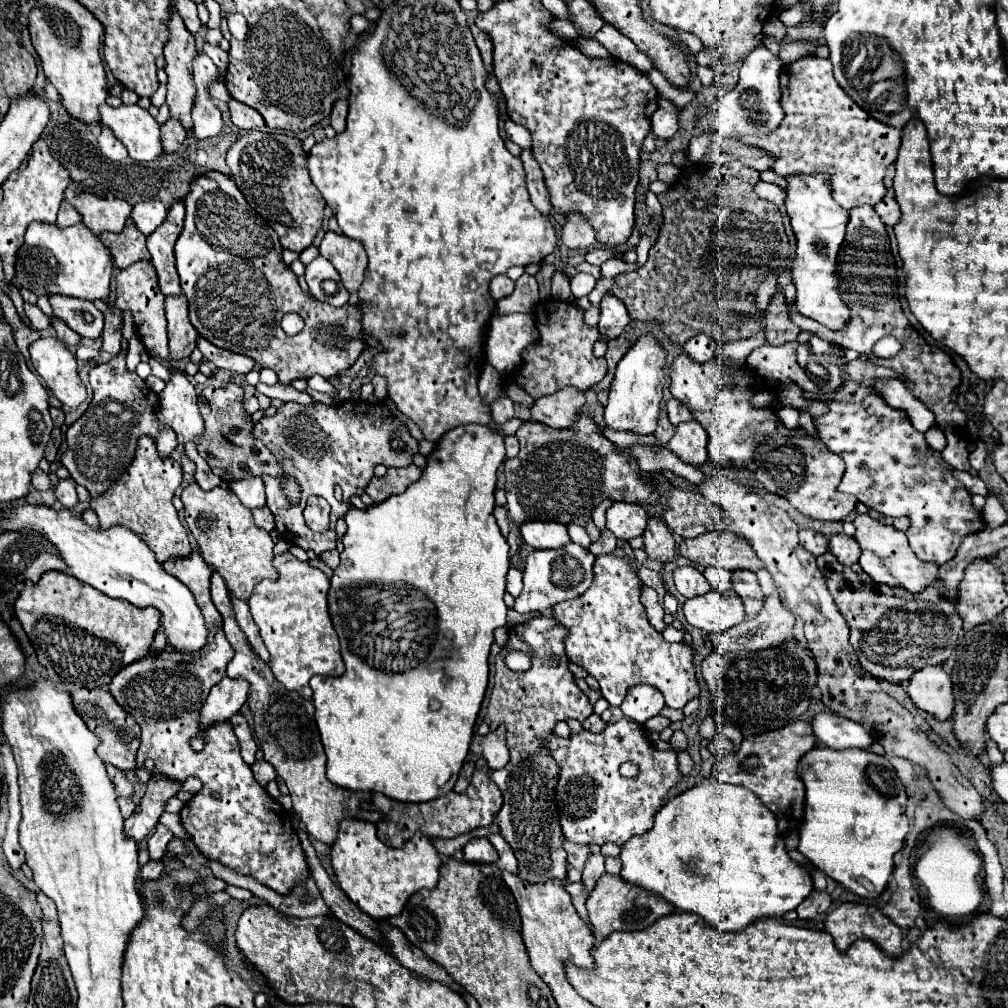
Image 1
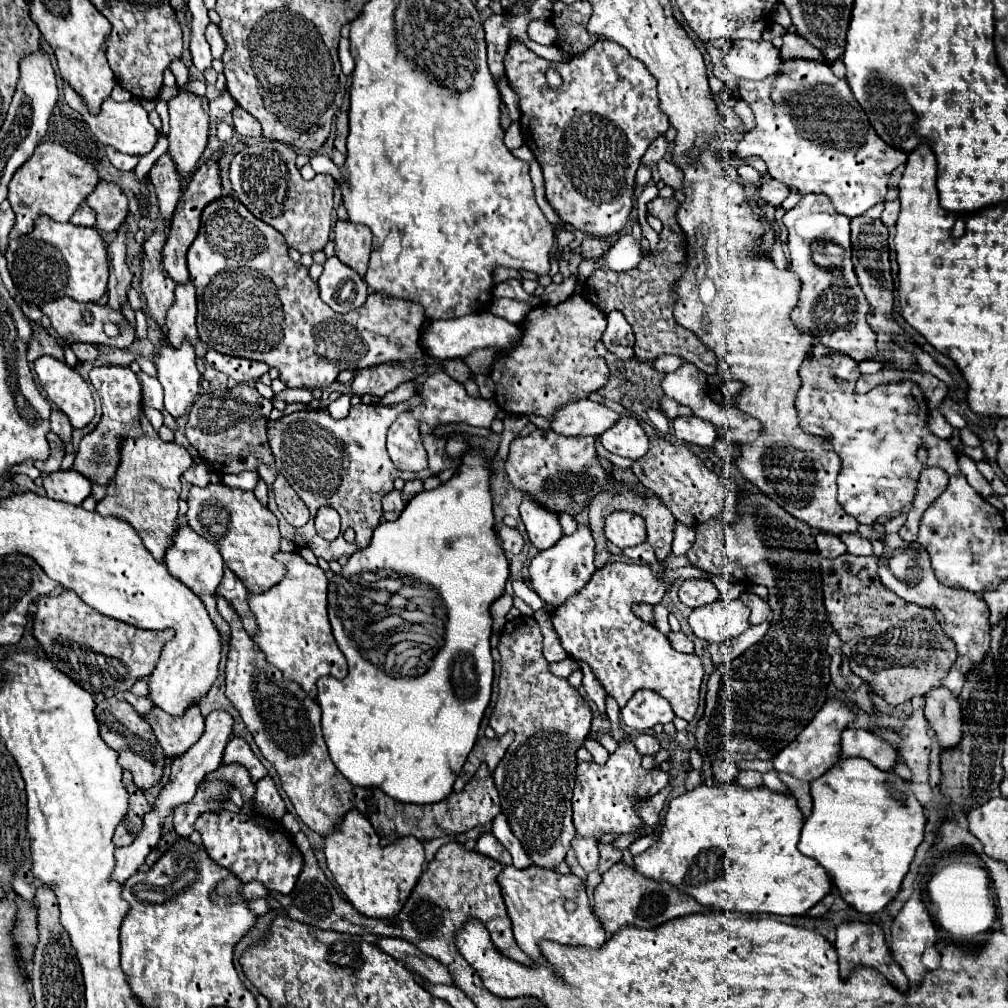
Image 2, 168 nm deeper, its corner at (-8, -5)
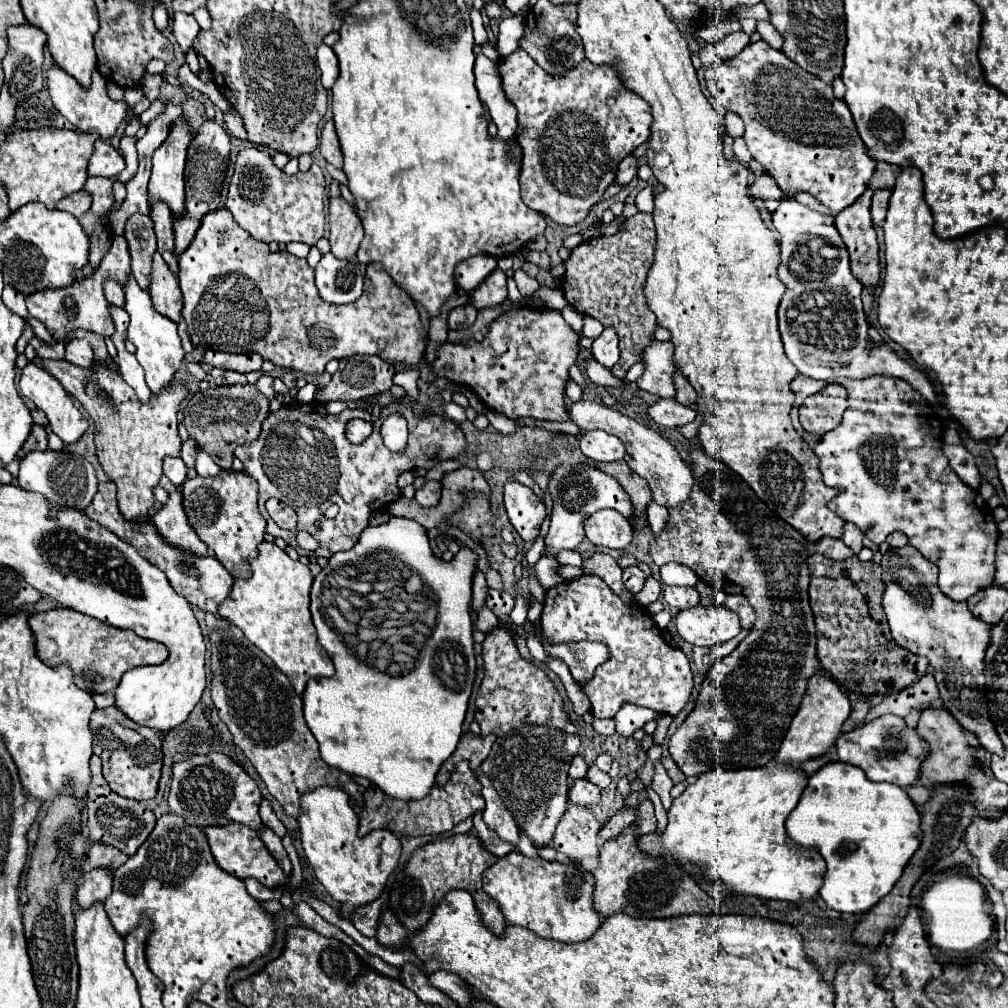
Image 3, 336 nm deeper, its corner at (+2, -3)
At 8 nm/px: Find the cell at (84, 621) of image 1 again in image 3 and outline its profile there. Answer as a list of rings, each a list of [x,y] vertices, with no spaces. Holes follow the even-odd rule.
[[[66,607],[36,613],[28,619],[36,637],[36,653],[48,665],[64,663],[74,671],[74,681],[88,693],[112,693],[122,675],[138,665],[158,665],[166,661],[168,649],[162,643],[142,639],[126,629],[116,629],[84,613]]]

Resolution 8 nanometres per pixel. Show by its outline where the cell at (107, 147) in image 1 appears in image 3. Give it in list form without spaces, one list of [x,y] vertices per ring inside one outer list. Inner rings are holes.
[[[98,139],[94,143],[94,153],[90,157],[90,165],[88,165],[88,175],[96,175],[96,177],[116,177],[122,169],[126,167],[124,157],[108,143]]]

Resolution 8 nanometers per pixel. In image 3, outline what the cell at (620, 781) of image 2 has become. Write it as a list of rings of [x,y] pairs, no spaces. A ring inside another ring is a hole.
[[[586,777],[576,779],[568,791],[568,799],[572,805],[600,805],[602,803],[602,789],[598,785],[594,785],[592,781],[588,781]]]

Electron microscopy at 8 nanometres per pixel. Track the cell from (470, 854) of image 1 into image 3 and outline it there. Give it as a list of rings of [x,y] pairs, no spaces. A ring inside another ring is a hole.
[[[482,813],[474,815],[474,831],[476,831],[480,843],[484,845],[484,849],[488,849],[490,853],[494,853],[496,857],[502,857],[502,855],[506,855],[506,853],[512,851],[512,845],[504,843],[492,829],[486,827],[486,823],[482,821]]]

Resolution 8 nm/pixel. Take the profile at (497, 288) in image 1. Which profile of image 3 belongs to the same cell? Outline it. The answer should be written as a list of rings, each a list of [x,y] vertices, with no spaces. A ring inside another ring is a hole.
[[[496,269],[480,287],[474,289],[472,299],[474,299],[476,309],[484,309],[484,307],[500,305],[506,299],[506,295],[508,295],[508,291],[506,291],[506,273]]]

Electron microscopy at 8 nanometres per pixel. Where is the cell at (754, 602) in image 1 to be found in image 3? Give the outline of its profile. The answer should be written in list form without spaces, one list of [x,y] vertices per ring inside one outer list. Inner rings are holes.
[[[740,605],[738,609],[736,609],[736,613],[740,615],[740,625],[742,625],[742,629],[750,629],[752,625],[754,625],[754,609],[752,609],[752,605]]]

